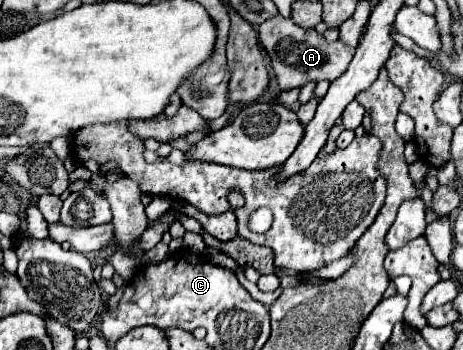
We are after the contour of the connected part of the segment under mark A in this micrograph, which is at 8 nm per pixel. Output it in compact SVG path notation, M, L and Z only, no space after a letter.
M275 16L259 26L259 42L271 58L271 68L275 72L279 88L285 92L303 88L307 82L333 82L343 74L343 70L347 70L351 54L355 54L355 48L347 46L345 42L327 42L317 30L303 30L283 16Z

